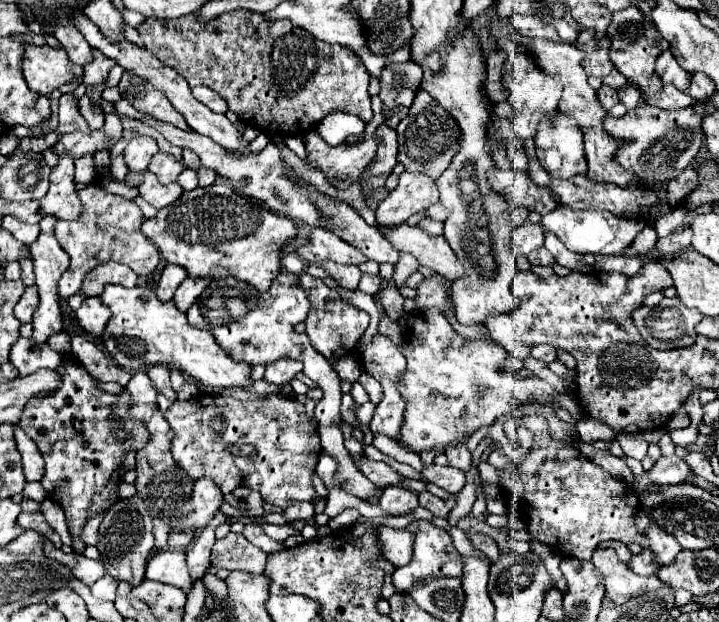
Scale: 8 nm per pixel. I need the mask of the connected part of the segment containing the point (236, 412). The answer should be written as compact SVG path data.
M159 395L159 409L175 431L171 445L173 459L181 469L185 469L191 479L197 481L201 477L211 477L223 493L231 493L235 487L243 485L259 491L265 503L279 505L281 509L287 509L295 501L313 503L315 487L311 483L311 477L321 455L319 433L307 419L303 403L299 403L297 399L271 395L263 401L239 401L225 395L197 395L187 401L167 401L163 395Z

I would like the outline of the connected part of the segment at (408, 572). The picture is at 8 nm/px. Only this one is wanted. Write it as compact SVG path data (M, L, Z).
M413 521L407 525L407 531L413 533L413 557L407 567L395 569L393 585L397 593L407 593L415 581L429 579L429 577L461 577L463 561L459 561L459 553L453 547L451 535L445 529L435 527L431 521Z

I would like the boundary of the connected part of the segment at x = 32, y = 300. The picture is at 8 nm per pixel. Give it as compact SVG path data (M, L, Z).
M27 287L23 297L19 299L19 303L15 305L15 317L21 321L21 323L31 323L33 319L33 313L39 305L39 295L37 295L37 287Z

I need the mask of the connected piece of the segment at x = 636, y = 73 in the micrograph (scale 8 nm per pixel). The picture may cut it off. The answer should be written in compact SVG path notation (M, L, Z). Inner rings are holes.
M623 9L619 13L613 13L613 21L607 27L607 37L621 39L619 49L609 49L609 57L613 65L619 69L619 73L623 73L629 83L637 85L647 95L655 95L663 87L659 77L655 77L655 59L659 57L661 51L669 49L669 45L667 45L667 39L663 39L661 33L655 29L651 19L643 17L639 9Z

